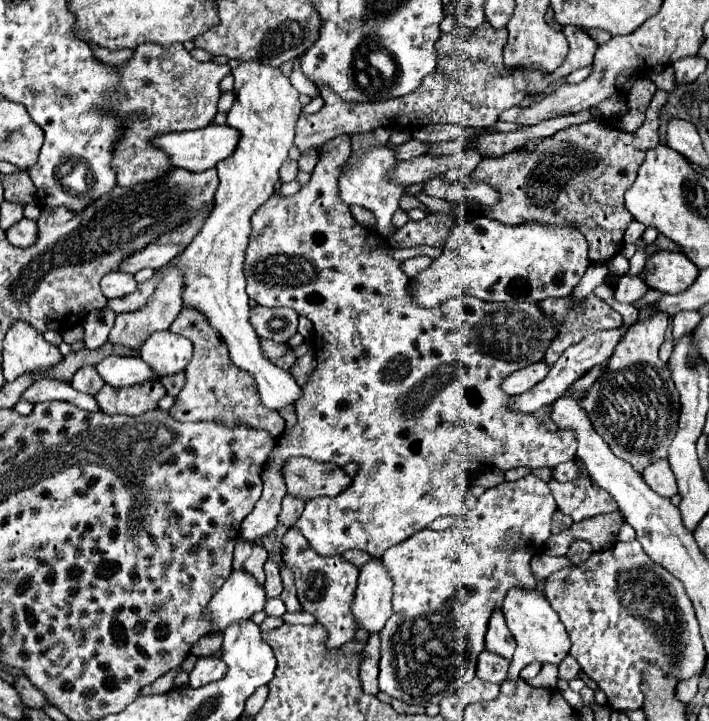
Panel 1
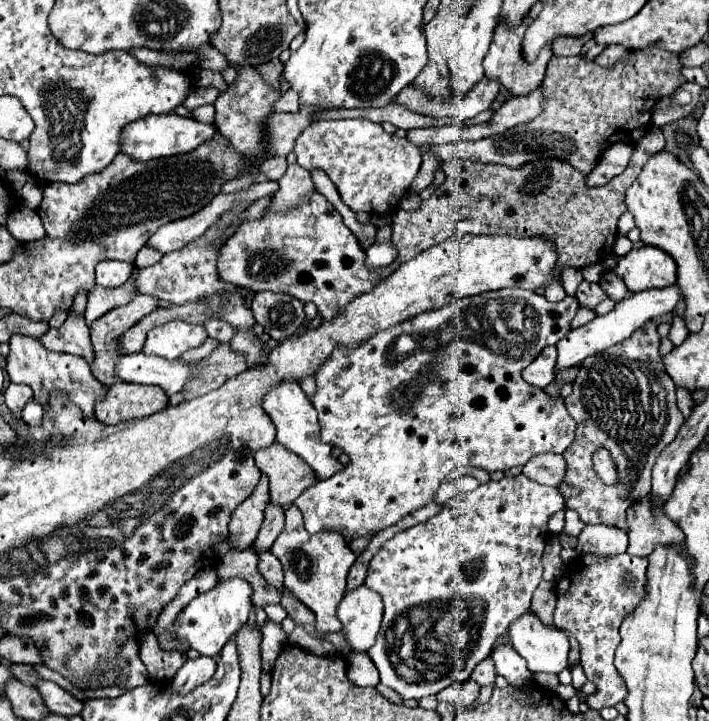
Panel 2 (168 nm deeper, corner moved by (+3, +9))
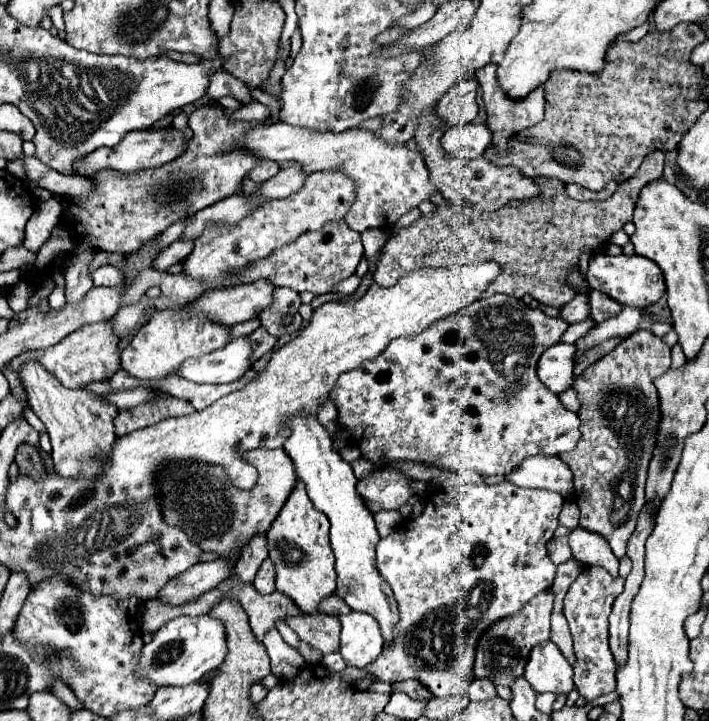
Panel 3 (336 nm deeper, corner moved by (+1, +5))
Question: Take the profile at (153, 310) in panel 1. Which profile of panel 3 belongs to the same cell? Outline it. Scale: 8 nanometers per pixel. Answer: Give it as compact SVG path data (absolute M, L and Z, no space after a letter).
M101 321L101 323L91 323L81 327L79 331L67 335L63 341L59 341L55 347L47 347L43 351L27 351L15 359L11 359L9 369L19 373L21 365L27 361L37 361L41 363L51 375L57 375L57 379L69 387L69 389L79 389L91 381L105 381L107 377L115 375L121 369L121 351L117 347L119 339L113 333L111 321Z

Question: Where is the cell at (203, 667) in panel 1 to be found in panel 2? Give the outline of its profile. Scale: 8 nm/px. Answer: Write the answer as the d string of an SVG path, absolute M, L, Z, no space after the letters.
M197 657L197 659L189 659L179 671L177 675L171 679L171 687L175 693L189 693L195 687L203 685L205 681L209 681L215 673L215 659L213 657Z

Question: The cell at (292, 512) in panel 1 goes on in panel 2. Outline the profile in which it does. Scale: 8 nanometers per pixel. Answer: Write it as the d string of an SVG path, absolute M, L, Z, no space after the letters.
M269 503L269 507L265 509L265 521L255 539L257 549L261 549L261 551L271 549L271 545L275 543L275 539L279 537L281 529L283 529L283 523L285 523L285 507Z

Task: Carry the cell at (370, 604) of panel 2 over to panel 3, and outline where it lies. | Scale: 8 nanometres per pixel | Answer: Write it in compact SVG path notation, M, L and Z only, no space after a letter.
M351 611L349 615L341 615L339 621L343 625L339 653L345 661L345 665L347 667L357 667L357 669L363 669L363 667L371 665L371 661L375 661L379 657L379 653L383 651L383 637L381 637L379 623L375 619L371 619L371 615L357 613L357 611Z

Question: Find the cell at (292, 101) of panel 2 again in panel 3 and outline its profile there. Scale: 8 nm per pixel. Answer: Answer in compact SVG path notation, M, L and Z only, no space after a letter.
M251 103L251 105L243 105L239 111L235 111L235 115L225 115L229 121L263 121L265 117L269 117L269 109L263 103Z

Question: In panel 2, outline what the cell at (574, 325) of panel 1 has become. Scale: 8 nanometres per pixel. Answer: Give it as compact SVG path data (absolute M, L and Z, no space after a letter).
M579 307L579 309L577 309L577 315L575 315L573 323L571 323L571 327L579 327L579 325L585 325L585 323L589 323L593 317L597 317L595 309L589 309L589 307Z

